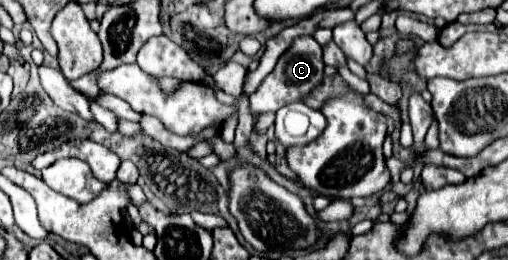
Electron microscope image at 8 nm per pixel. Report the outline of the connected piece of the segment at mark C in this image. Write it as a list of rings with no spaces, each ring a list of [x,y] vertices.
[[[302,36],[298,38],[290,50],[286,50],[276,68],[260,82],[258,90],[250,96],[250,114],[254,118],[258,118],[260,114],[266,114],[266,112],[276,112],[278,108],[290,104],[290,102],[298,102],[302,100],[306,94],[310,94],[316,86],[322,84],[324,80],[324,60],[322,60],[322,54],[320,54],[320,44],[312,38],[312,36]]]

